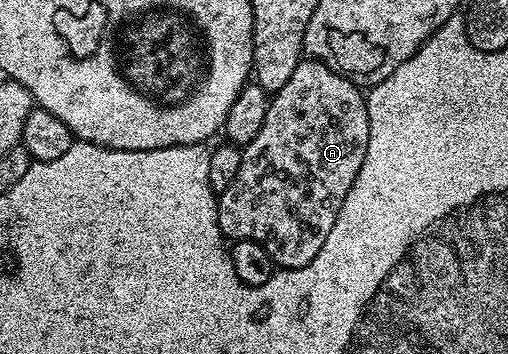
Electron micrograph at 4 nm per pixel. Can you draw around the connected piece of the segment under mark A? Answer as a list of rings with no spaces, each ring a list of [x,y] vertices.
[[[310,57],[300,59],[297,69],[293,69],[293,77],[289,77],[289,82],[270,96],[265,121],[261,124],[257,137],[253,137],[253,141],[249,141],[249,145],[242,148],[241,169],[237,172],[237,177],[233,177],[233,185],[229,185],[229,189],[225,189],[218,196],[221,233],[231,241],[236,239],[257,241],[257,245],[261,245],[265,253],[269,253],[276,268],[290,269],[309,265],[309,261],[313,261],[313,257],[321,253],[321,245],[325,245],[325,237],[329,237],[329,229],[333,229],[333,221],[337,221],[337,213],[361,169],[361,161],[365,161],[365,149],[369,149],[369,113],[364,92],[336,68],[328,67],[318,59]]]

